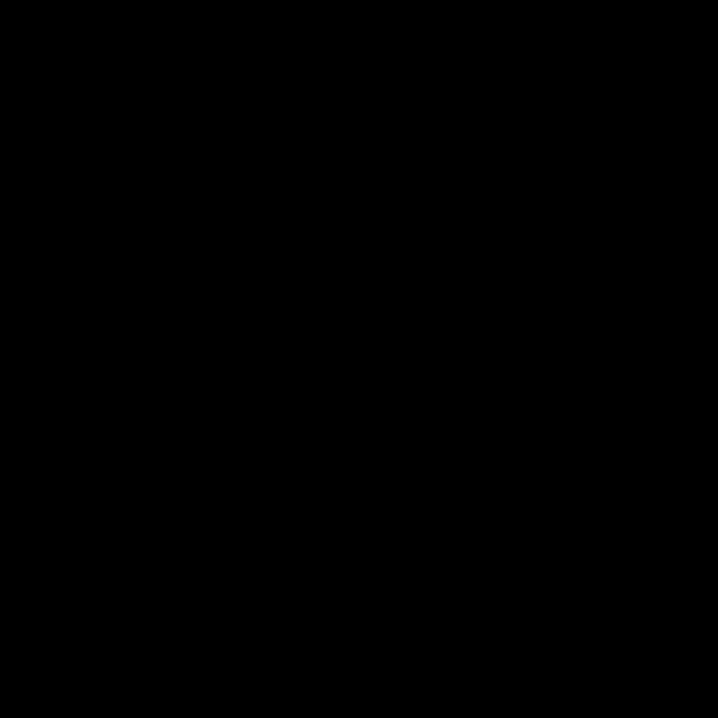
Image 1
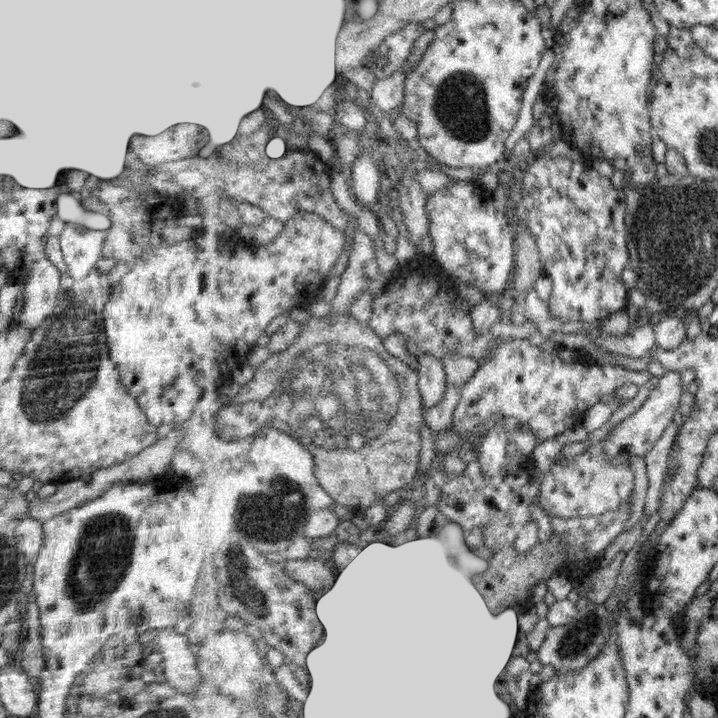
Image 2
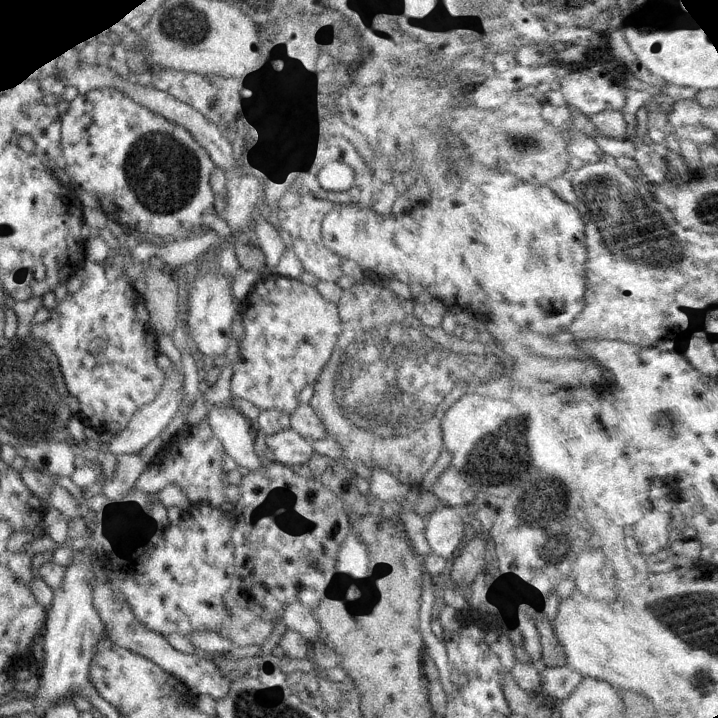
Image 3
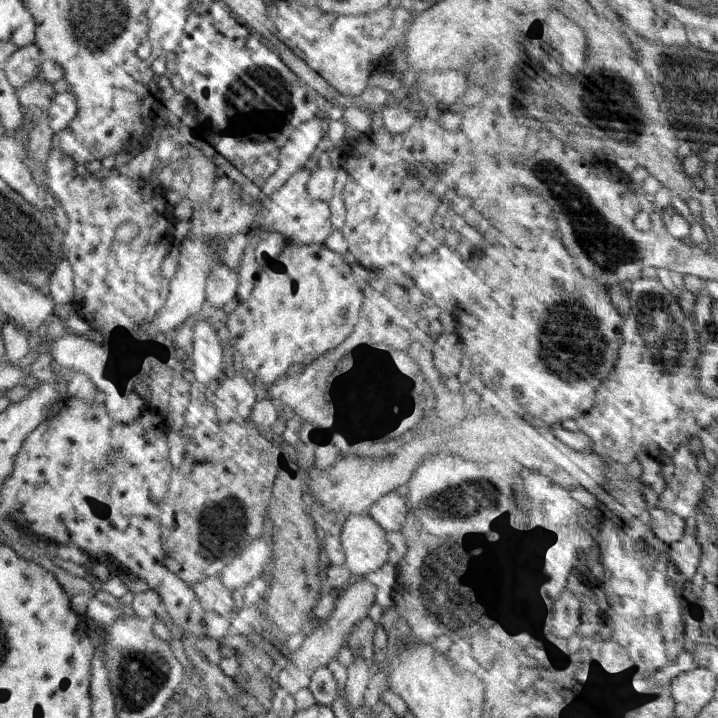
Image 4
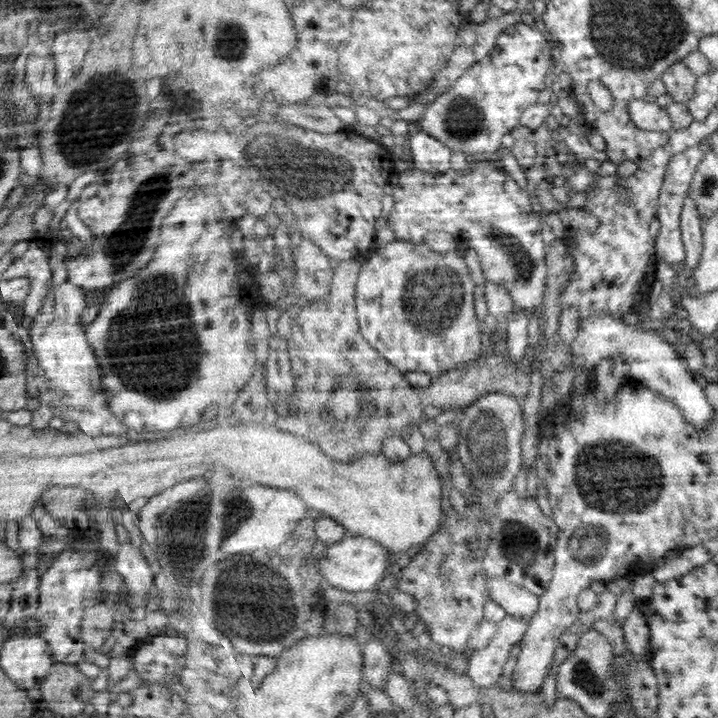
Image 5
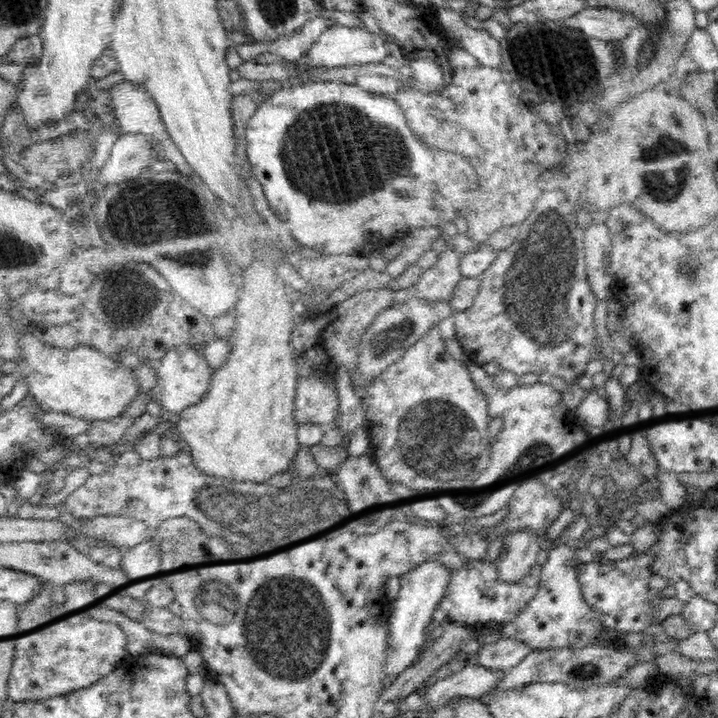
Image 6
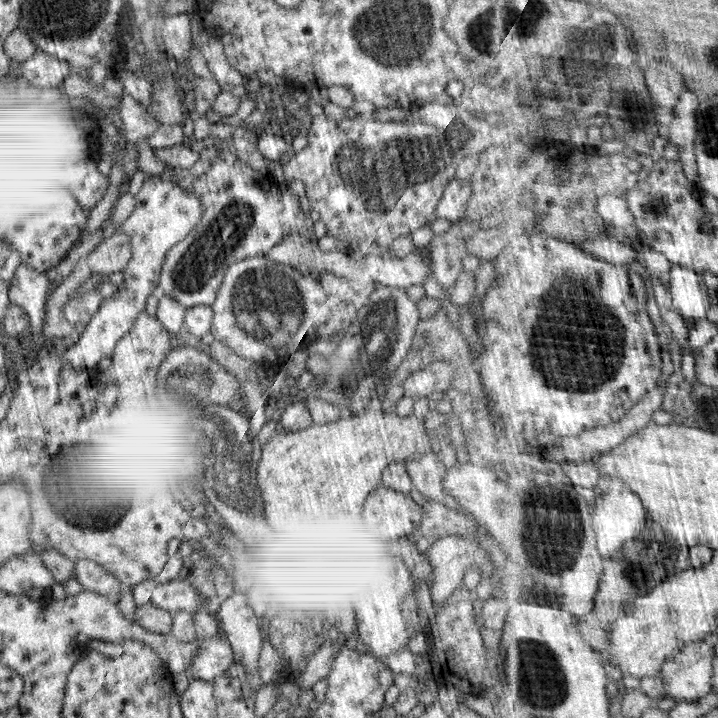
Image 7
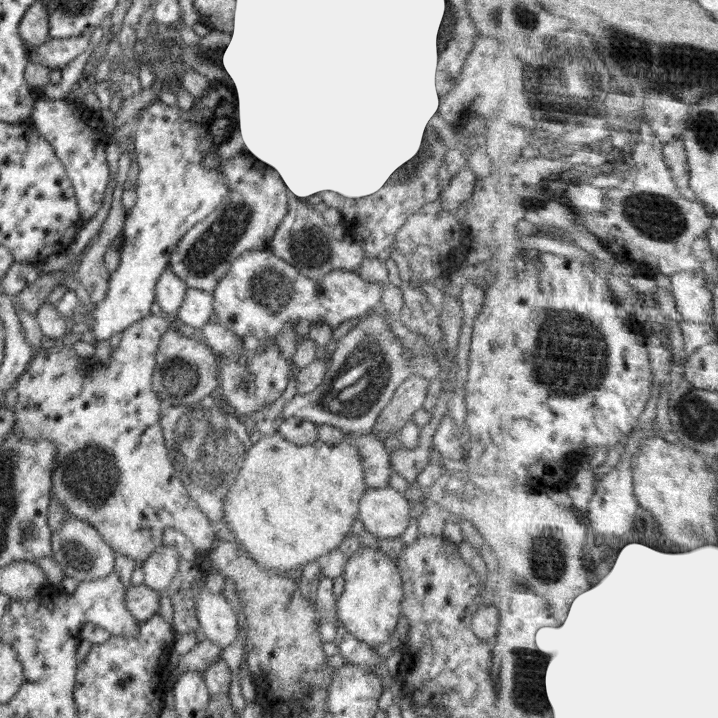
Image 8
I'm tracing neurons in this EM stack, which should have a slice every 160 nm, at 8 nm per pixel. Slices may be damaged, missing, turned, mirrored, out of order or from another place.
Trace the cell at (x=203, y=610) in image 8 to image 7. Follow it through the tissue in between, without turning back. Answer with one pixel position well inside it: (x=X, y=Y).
(x=240, y=625)

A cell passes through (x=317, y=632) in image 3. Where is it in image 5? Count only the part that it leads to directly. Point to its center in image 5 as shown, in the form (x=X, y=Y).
(x=484, y=667)

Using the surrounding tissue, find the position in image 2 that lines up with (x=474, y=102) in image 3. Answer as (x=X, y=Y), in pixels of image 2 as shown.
(x=145, y=173)

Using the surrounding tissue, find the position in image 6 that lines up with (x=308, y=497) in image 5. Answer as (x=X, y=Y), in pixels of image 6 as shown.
(x=237, y=329)

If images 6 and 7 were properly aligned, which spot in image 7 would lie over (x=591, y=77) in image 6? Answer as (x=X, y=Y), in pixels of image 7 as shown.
(x=609, y=72)

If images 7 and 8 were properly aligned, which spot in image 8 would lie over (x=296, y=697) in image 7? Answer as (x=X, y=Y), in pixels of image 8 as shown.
(x=289, y=708)

